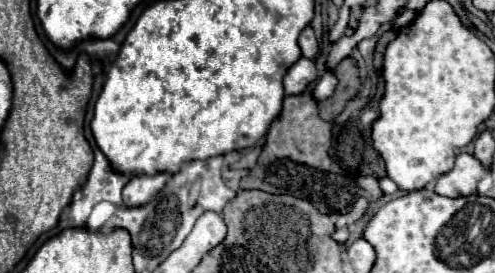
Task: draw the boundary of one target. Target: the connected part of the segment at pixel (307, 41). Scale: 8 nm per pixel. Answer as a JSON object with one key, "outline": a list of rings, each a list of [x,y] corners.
{"outline":[[[307,26],[307,28],[299,34],[299,42],[297,42],[297,44],[299,44],[301,54],[303,54],[305,58],[315,58],[317,50],[319,50],[319,44],[317,44],[317,38],[315,38],[311,26]]]}

